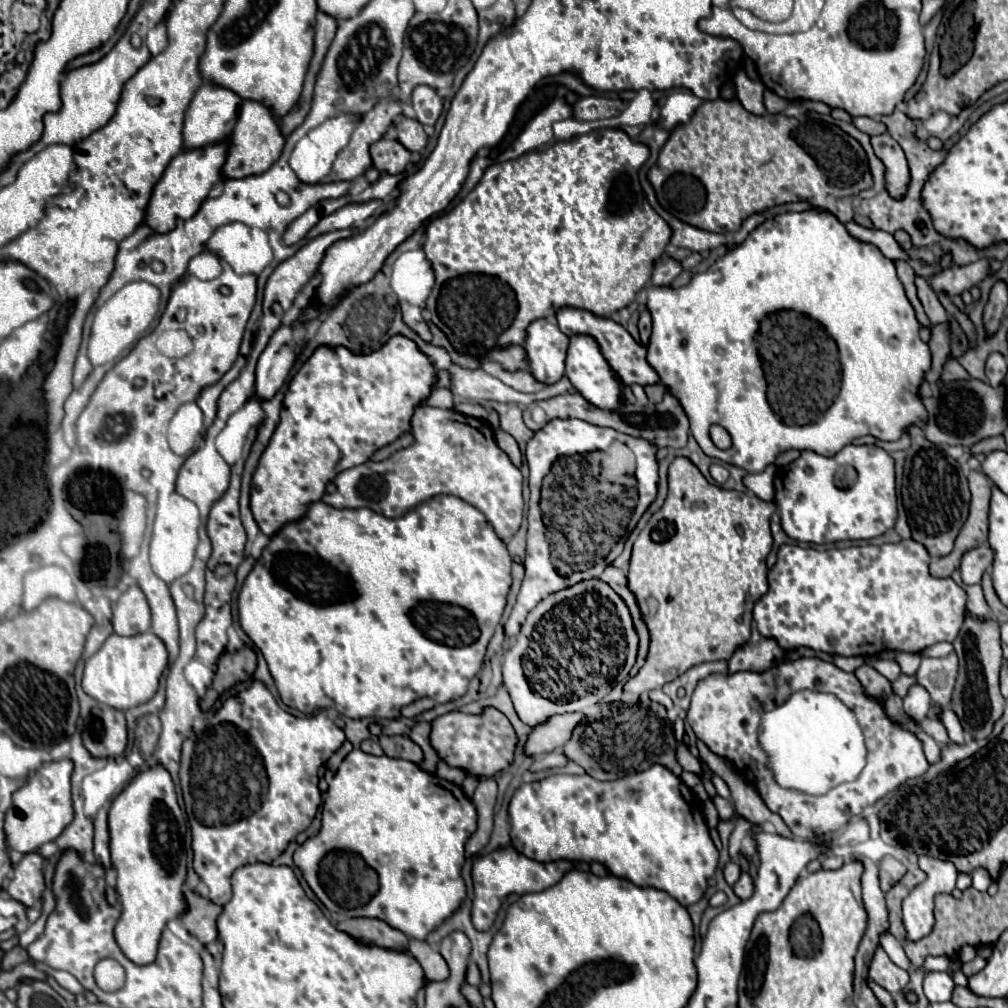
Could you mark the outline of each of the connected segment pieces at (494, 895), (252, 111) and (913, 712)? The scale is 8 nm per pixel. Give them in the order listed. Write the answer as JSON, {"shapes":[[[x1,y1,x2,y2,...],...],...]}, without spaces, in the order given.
{"shapes":[[[511,847,497,849,473,863,473,887,475,887,475,899,473,899,473,925,479,931,487,931,501,907,501,903,507,899,511,893,525,895,529,891,543,891,545,887,551,887,557,883,569,869,573,869,571,861,551,861,551,863,539,863,533,861,521,853,517,853]],[[245,101,241,103,237,125,227,139,227,157,221,173,227,179,243,179,249,175,259,175,279,159,283,145,285,137,279,133,279,119,275,119,269,113,269,109,263,107,261,103]],[[913,683,909,687,909,693,903,699,903,709,905,713,915,719,915,721,923,721,927,717,927,711,931,707,931,697,927,693,925,687,921,687,919,683]]]}

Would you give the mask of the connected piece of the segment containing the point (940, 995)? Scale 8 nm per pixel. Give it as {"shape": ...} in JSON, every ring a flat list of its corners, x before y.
{"shape":[[927,971,923,979,923,991,929,1001,949,1001,953,993,953,979,949,973]]}

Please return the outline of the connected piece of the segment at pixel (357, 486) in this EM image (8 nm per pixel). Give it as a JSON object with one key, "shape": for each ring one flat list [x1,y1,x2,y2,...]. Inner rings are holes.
{"shape":[[423,405,413,415,411,431,415,435,411,447,397,451,387,461,367,461,341,471,335,477,337,491,323,495,321,501,337,509,367,507,395,519,435,495,455,495,479,509,501,541,511,539,521,527,523,477,507,453,497,447,491,427,485,421,461,417,453,409]]}

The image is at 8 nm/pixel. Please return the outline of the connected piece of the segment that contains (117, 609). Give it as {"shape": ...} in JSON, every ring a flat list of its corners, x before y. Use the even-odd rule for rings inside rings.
{"shape":[[131,585,119,601,113,605,113,631,117,635,129,637,137,633,145,633,151,627,149,605,145,603,145,595,137,585]]}

